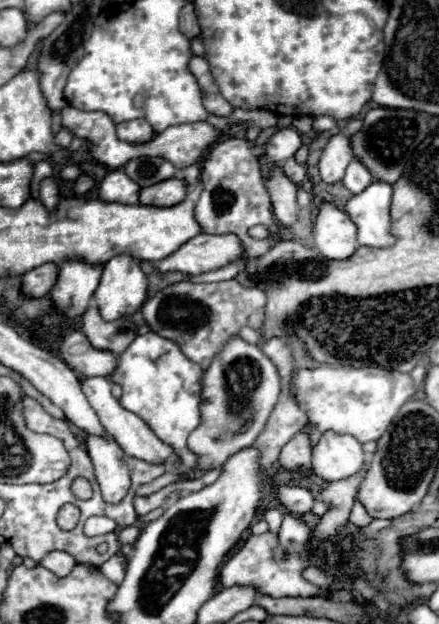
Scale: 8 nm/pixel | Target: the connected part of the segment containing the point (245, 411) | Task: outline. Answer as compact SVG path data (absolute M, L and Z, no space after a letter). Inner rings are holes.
M232 336L224 348L216 354L216 358L212 360L210 368L206 370L204 374L204 390L202 390L202 424L188 436L188 448L198 456L198 464L200 464L200 470L212 470L216 466L222 466L228 456L244 450L244 448L250 448L256 440L256 436L262 432L270 412L274 410L276 402L278 402L278 396L280 396L280 374L278 374L278 368L274 366L274 362L254 344L248 344L246 340L242 340L240 336ZM252 418L252 426L244 432L244 434L236 434L236 430Z

